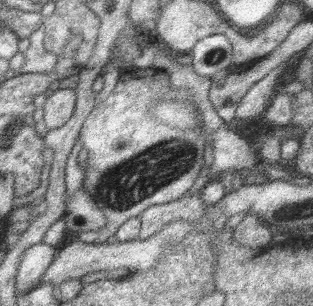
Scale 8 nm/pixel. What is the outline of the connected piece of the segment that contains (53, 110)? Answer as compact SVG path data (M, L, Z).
M73 89L53 91L43 107L43 123L47 125L47 129L53 131L63 127L71 119L75 105L77 105L77 95Z

